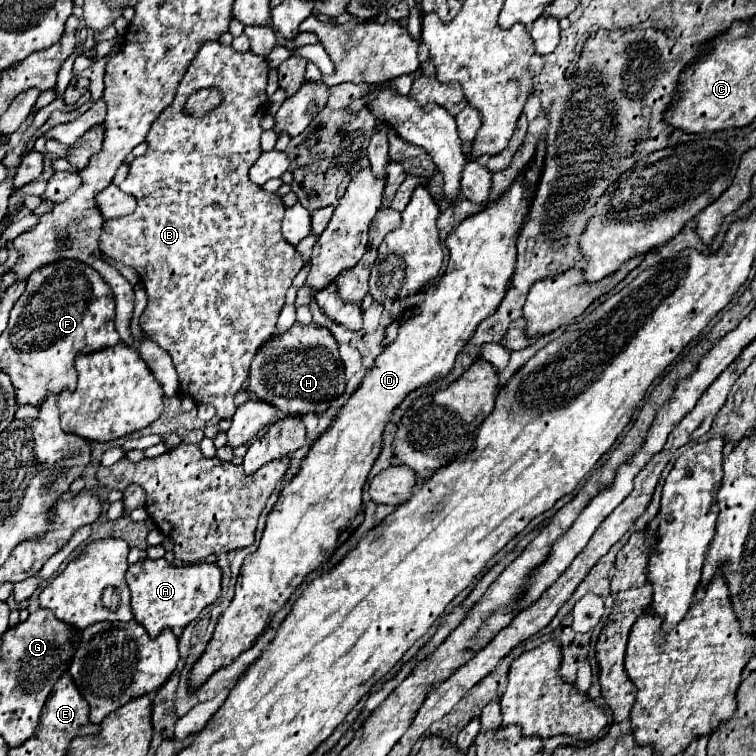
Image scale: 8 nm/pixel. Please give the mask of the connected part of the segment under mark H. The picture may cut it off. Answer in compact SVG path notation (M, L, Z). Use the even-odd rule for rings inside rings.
M293 325L285 335L273 337L271 343L257 351L249 369L247 389L251 399L267 399L267 403L275 403L285 413L323 415L345 391L345 371L331 331L315 325Z

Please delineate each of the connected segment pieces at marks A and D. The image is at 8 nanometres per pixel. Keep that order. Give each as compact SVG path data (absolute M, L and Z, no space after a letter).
M143 559L133 563L127 573L127 585L131 589L131 609L135 621L141 623L151 637L157 637L165 627L187 627L207 605L211 605L221 593L221 569L215 563L193 565L169 565L165 559Z
M517 179L497 203L467 217L447 237L451 253L447 273L425 291L425 299L399 327L397 339L377 357L333 425L313 443L299 473L279 493L275 507L267 515L259 549L243 561L235 597L221 613L205 653L191 671L191 687L199 687L211 673L249 649L265 631L277 603L287 603L305 577L327 555L335 553L341 531L361 509L361 489L381 451L381 435L391 411L413 389L449 375L457 353L467 345L475 327L501 303L515 269L515 239L529 211L529 197L527 183Z

